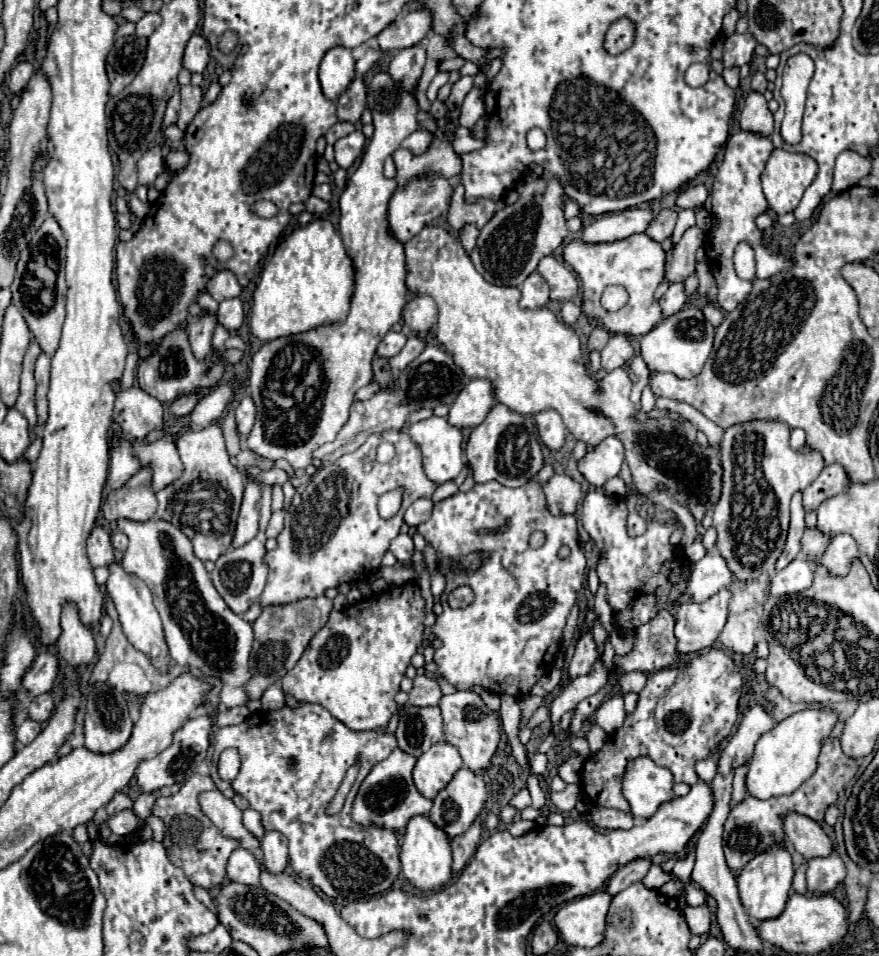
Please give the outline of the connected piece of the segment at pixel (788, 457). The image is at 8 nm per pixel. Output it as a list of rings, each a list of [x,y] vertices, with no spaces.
[[[752,420],[748,424],[736,424],[732,428],[728,428],[724,432],[724,440],[722,440],[722,496],[714,508],[714,528],[718,532],[718,540],[716,540],[716,548],[720,552],[720,556],[726,560],[732,576],[738,580],[738,582],[746,582],[746,580],[754,580],[754,578],[760,578],[762,574],[768,574],[768,570],[772,568],[774,570],[774,564],[778,560],[778,556],[782,554],[784,550],[784,542],[786,542],[786,536],[788,536],[788,524],[790,524],[790,500],[796,492],[802,492],[806,486],[810,486],[816,476],[822,472],[824,468],[824,462],[822,462],[822,456],[820,452],[812,452],[812,450],[806,450],[806,452],[796,452],[788,446],[788,436],[790,436],[790,428],[786,424],[780,424],[780,422],[766,422],[766,420]]]

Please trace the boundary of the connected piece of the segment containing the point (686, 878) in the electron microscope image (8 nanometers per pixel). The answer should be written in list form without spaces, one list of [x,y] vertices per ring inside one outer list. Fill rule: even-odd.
[[[691,852],[686,858],[676,862],[673,868],[673,874],[681,881],[683,885],[691,883],[691,873],[695,864],[695,852]]]

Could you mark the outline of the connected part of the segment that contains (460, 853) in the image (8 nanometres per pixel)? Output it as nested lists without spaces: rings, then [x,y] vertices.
[[[476,820],[464,836],[452,840],[452,872],[458,876],[468,860],[474,856],[480,842],[480,820]]]

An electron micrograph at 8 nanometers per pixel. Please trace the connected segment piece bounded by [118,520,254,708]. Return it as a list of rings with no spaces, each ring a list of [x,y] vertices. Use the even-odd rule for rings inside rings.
[[[118,520],[118,528],[130,538],[130,546],[124,552],[122,558],[122,568],[128,574],[138,576],[152,592],[156,610],[160,612],[164,634],[168,640],[170,656],[176,664],[188,666],[188,668],[198,668],[204,676],[218,678],[222,682],[220,690],[220,702],[224,708],[234,708],[234,706],[244,706],[248,702],[248,692],[246,684],[250,682],[250,650],[252,650],[252,624],[236,616],[224,600],[220,600],[216,588],[212,588],[210,574],[206,572],[204,564],[196,560],[192,552],[190,540],[172,524],[164,520],[148,520],[144,524],[136,524],[132,520]]]

